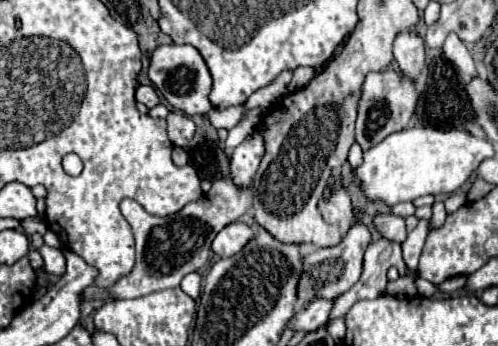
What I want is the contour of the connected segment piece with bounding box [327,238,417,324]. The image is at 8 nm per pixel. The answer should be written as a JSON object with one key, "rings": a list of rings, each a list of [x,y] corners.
{"rings":[[[379,238],[379,240],[375,240],[373,244],[369,244],[369,248],[367,248],[367,252],[365,252],[363,276],[359,278],[359,282],[355,284],[355,288],[347,290],[343,296],[339,296],[339,300],[333,302],[333,308],[331,308],[331,314],[329,314],[327,324],[329,324],[331,320],[339,318],[339,316],[345,316],[345,314],[349,312],[349,308],[351,308],[357,300],[363,300],[363,298],[375,298],[375,296],[384,293],[387,286],[387,268],[389,268],[389,266],[397,266],[397,270],[399,270],[401,276],[415,276],[415,274],[417,274],[415,270],[409,270],[409,268],[403,264],[403,258],[401,258],[401,246],[399,246],[399,244]]]}

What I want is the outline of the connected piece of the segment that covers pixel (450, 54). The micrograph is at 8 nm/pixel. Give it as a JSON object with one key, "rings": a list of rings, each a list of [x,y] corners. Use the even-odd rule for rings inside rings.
{"rings":[[[450,33],[445,40],[445,50],[443,50],[445,58],[451,60],[463,74],[467,74],[467,78],[477,78],[479,72],[475,68],[475,62],[467,50],[467,46],[461,42],[461,38],[455,33]]]}

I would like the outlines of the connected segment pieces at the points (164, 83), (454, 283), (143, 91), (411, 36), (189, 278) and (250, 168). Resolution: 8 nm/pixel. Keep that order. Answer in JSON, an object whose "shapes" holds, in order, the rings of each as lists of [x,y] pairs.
{"shapes":[[[[157,46],[151,52],[149,58],[149,70],[147,70],[149,80],[153,82],[155,90],[163,94],[163,98],[177,110],[193,116],[193,114],[207,114],[213,106],[209,102],[209,92],[211,92],[211,74],[209,68],[199,54],[197,48],[193,46]]],[[[455,276],[455,278],[449,278],[449,280],[445,280],[443,284],[439,284],[437,286],[437,290],[439,292],[447,292],[447,294],[451,294],[451,292],[455,292],[455,290],[461,290],[463,286],[465,286],[465,276]]],[[[139,86],[139,90],[137,90],[137,100],[139,100],[141,104],[145,104],[147,108],[153,108],[153,106],[159,104],[159,96],[157,96],[157,92],[155,92],[151,86]]],[[[415,30],[397,34],[393,42],[393,56],[405,76],[415,76],[415,80],[419,80],[425,66],[425,46],[423,38]]],[[[191,272],[187,274],[183,280],[181,280],[181,288],[185,294],[189,294],[193,300],[199,298],[199,292],[201,292],[201,276],[197,272]]],[[[255,130],[231,154],[231,176],[235,176],[235,184],[247,184],[247,180],[253,180],[263,154],[265,140],[261,130]]]]}

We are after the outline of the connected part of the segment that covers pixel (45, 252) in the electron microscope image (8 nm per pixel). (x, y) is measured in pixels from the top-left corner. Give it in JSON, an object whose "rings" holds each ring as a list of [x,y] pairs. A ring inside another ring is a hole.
{"rings":[[[41,246],[39,248],[43,260],[45,260],[45,272],[53,274],[53,276],[61,276],[65,274],[65,256],[59,248],[51,248],[51,246]]]}

